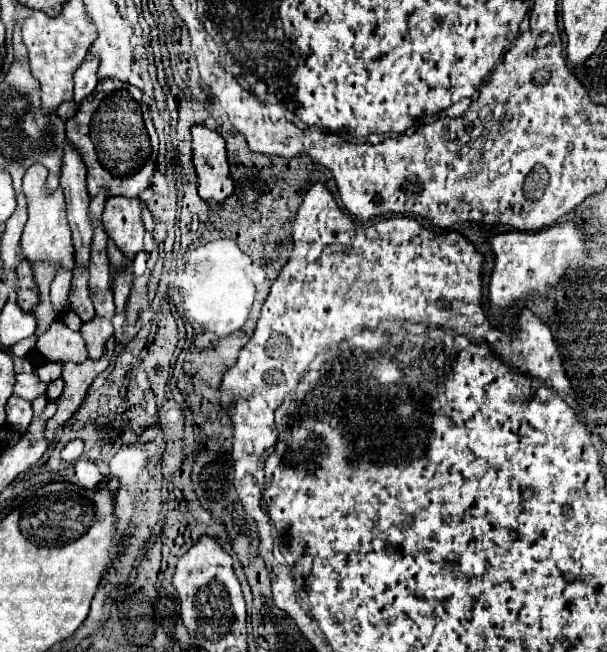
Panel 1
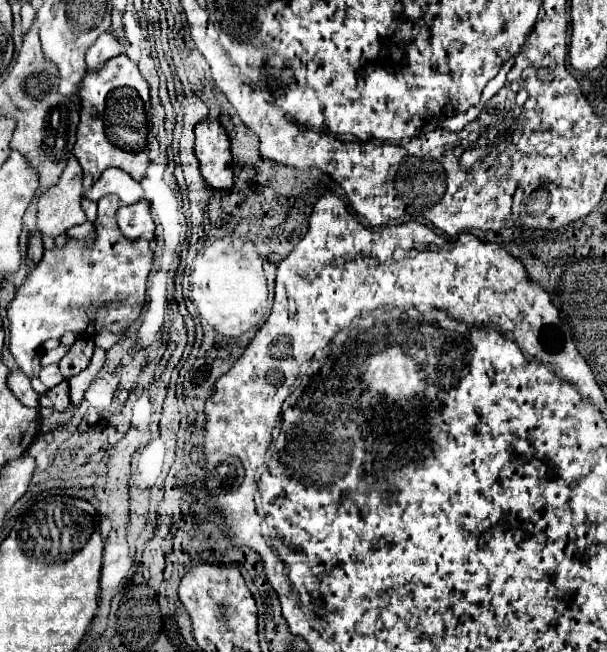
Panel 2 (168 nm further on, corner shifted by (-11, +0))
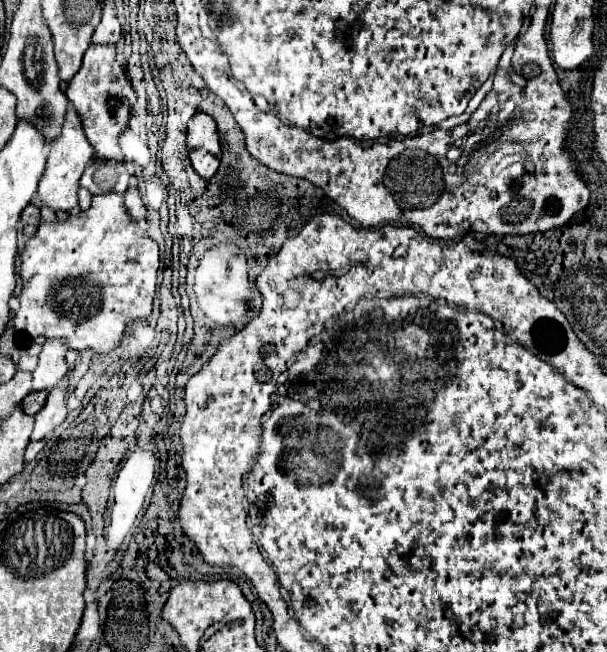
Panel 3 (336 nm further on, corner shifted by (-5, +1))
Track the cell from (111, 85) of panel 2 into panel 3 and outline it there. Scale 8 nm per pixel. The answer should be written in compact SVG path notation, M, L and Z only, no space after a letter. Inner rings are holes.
M90 46L84 54L82 68L68 82L66 98L72 102L76 114L82 120L86 138L94 148L96 160L116 160L124 162L124 156L118 146L120 134L128 128L130 122L130 104L124 96L124 88L128 84L128 76L116 60L116 46Z

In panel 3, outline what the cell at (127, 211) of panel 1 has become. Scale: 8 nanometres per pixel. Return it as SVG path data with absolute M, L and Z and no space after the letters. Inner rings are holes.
M128 188L126 194L124 194L124 198L126 198L124 206L126 206L126 212L130 214L130 218L136 220L136 222L144 220L144 218L146 218L146 208L144 208L144 204L142 204L142 200L140 200L138 190L136 190L136 188Z

